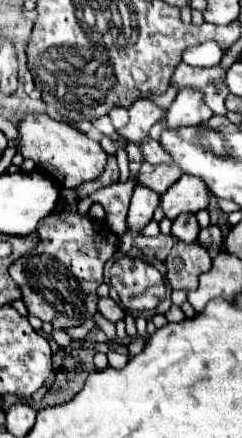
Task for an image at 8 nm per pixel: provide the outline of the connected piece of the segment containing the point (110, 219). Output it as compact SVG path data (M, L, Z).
M132 176L126 182L110 184L106 188L102 188L102 190L92 192L88 198L82 198L80 204L78 204L78 210L80 210L80 214L86 214L94 202L100 204L100 200L102 200L102 206L106 210L106 222L116 232L116 218L126 218L126 212L128 212L128 204L130 204L134 186L136 184L134 184L134 178Z

